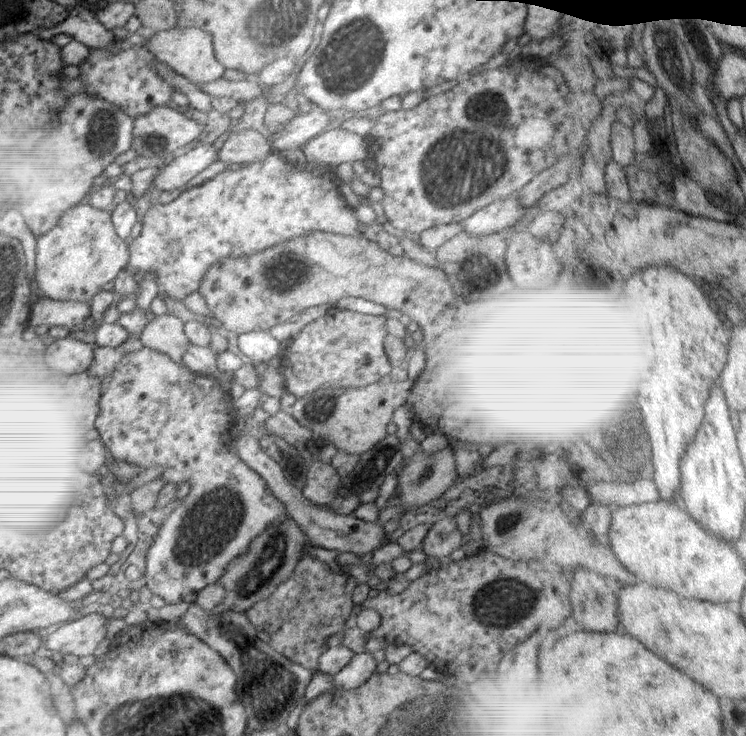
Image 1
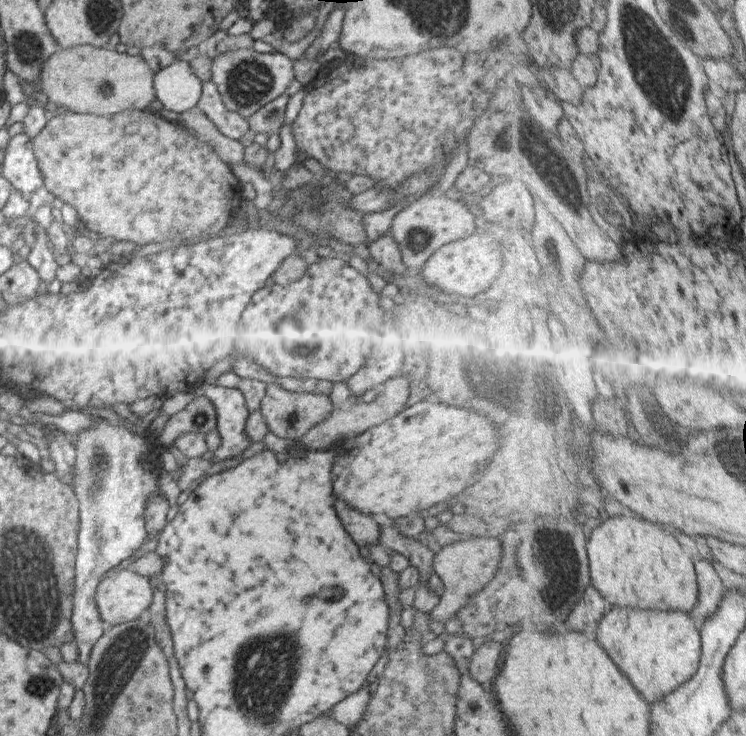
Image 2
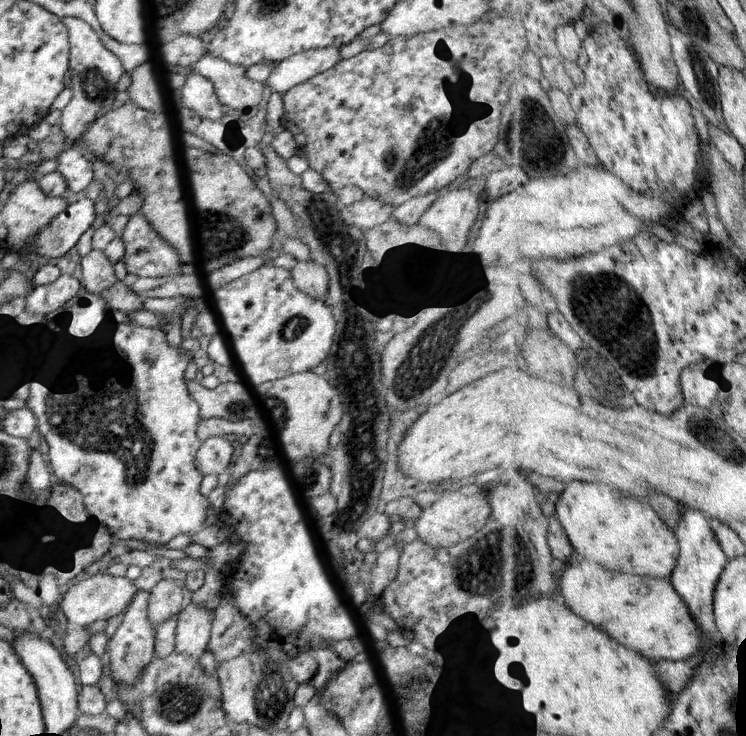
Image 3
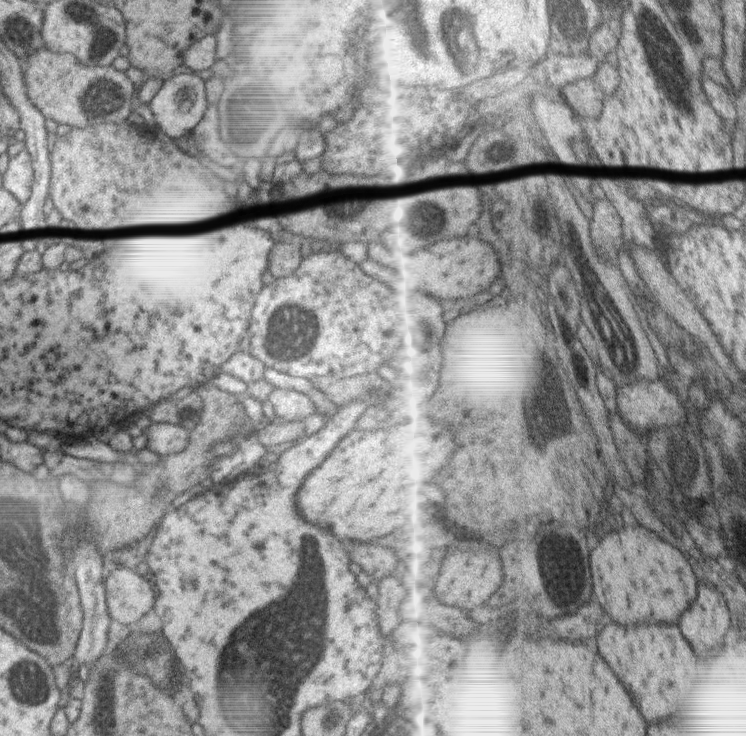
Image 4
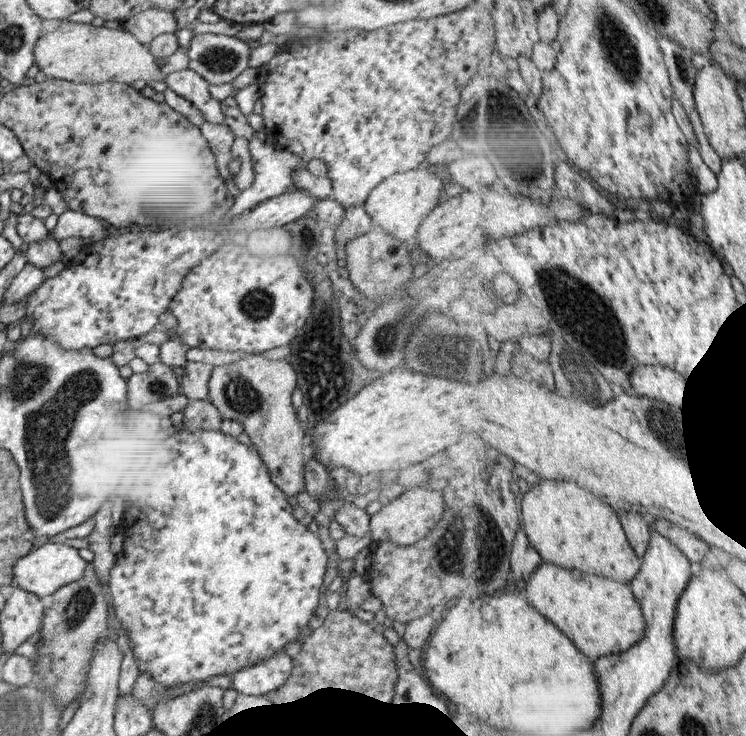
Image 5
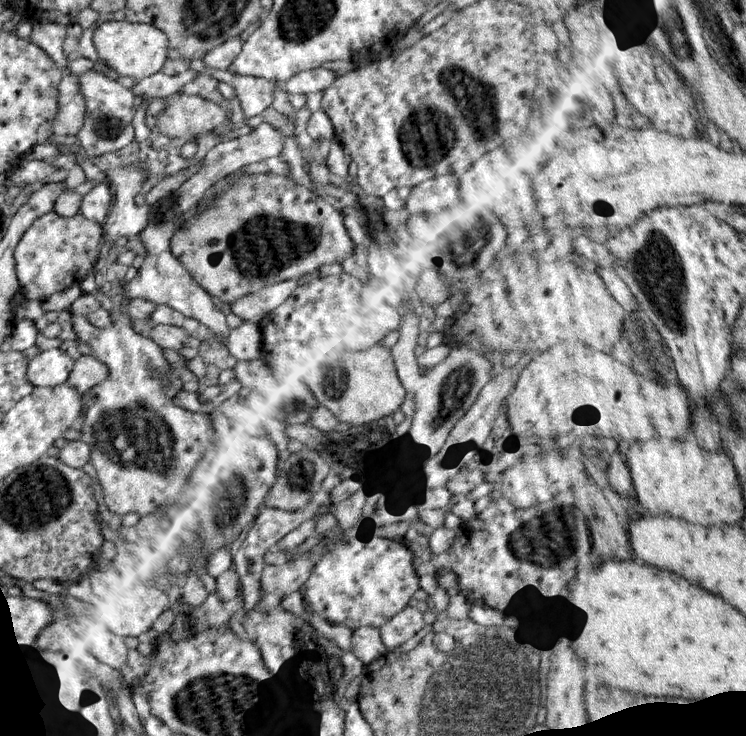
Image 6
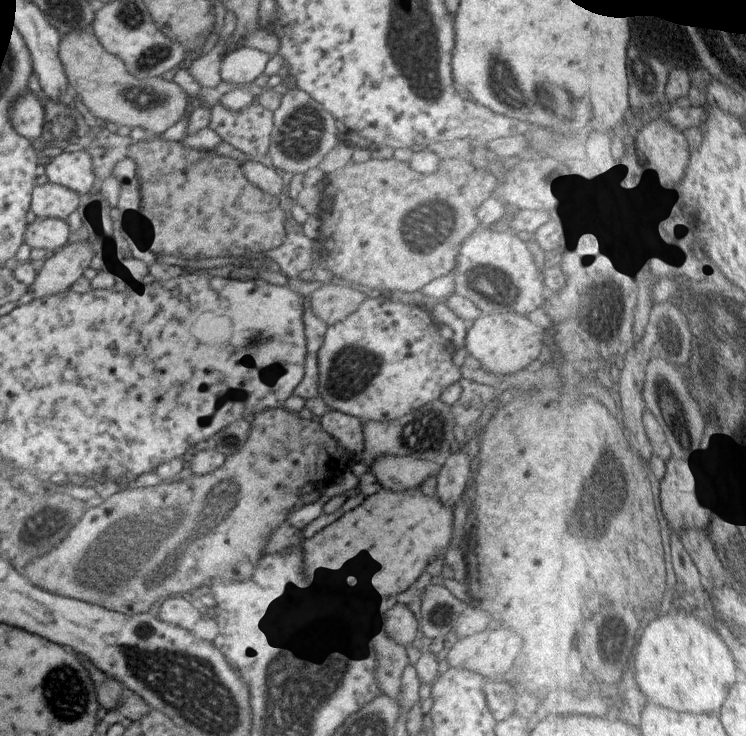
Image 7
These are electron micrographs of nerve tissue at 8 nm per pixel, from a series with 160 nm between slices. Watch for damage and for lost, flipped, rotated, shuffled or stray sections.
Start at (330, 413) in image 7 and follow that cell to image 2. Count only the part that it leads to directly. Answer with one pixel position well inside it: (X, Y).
(288, 415)

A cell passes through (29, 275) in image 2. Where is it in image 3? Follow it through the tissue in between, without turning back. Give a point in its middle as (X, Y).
(44, 300)

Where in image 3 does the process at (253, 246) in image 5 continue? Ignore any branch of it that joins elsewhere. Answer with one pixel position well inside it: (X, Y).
(308, 277)

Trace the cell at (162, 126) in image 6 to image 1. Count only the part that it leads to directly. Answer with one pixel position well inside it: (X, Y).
(247, 146)

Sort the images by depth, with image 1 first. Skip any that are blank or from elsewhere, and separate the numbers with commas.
1, 6, 3, 5, 2, 4, 7

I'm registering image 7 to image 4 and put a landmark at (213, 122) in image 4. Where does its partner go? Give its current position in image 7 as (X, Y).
(273, 127)

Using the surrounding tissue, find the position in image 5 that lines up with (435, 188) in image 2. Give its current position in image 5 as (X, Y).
(401, 168)

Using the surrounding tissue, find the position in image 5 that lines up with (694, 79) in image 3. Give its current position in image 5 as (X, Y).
(661, 65)

